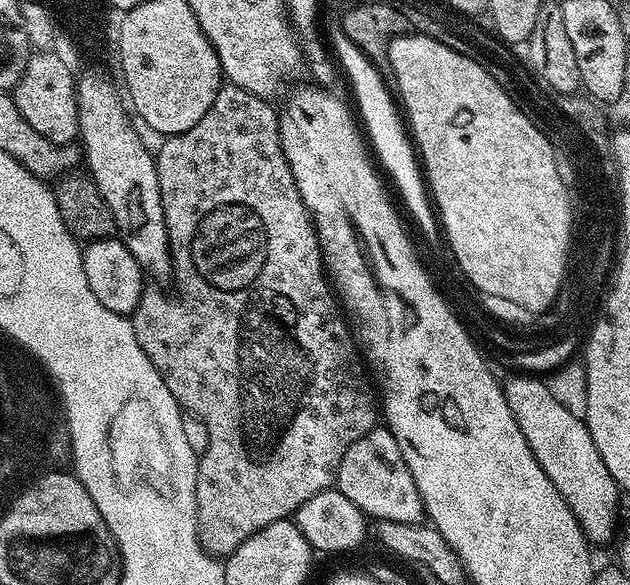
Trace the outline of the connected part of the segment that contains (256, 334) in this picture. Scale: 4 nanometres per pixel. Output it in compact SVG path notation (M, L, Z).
M228 82L222 83L215 94L215 102L211 102L207 114L203 114L203 118L199 118L191 130L164 137L160 141L161 149L156 149L155 163L169 239L169 258L173 261L171 276L174 281L177 279L177 296L168 296L161 286L146 287L131 314L135 338L145 357L163 378L167 390L171 390L178 405L182 409L185 407L188 415L199 417L203 426L207 426L207 450L200 453L197 461L195 540L200 547L202 544L206 548L204 551L208 555L218 558L228 558L244 540L259 530L292 517L297 508L315 493L332 489L337 479L337 467L347 446L363 438L363 434L379 424L379 400L370 373L363 363L354 333L339 307L338 297L327 279L313 217L309 215L299 194L277 136L279 112L269 104L272 103L266 97L256 96Z

